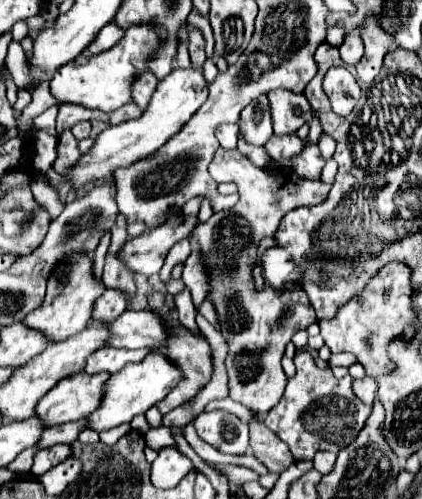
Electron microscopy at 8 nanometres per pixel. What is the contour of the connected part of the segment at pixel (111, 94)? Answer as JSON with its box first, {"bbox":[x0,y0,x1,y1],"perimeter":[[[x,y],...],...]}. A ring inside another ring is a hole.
{"bbox":[50,26,164,112],"perimeter":[[[130,26],[120,42],[116,42],[116,46],[112,46],[110,50],[92,58],[80,54],[72,62],[60,66],[60,70],[56,70],[50,80],[50,92],[60,102],[74,102],[92,110],[114,112],[132,102],[132,82],[136,82],[136,76],[148,72],[148,58],[152,58],[152,54],[160,50],[164,38],[164,26]]]}

